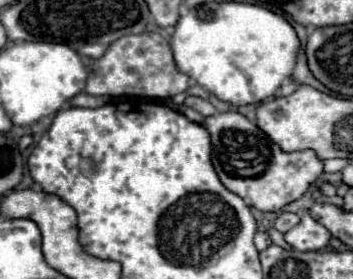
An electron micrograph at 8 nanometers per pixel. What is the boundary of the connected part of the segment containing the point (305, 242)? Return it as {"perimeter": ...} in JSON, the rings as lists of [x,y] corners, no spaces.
{"perimeter":[[[299,212],[299,216],[301,216],[301,222],[289,232],[285,232],[285,242],[301,252],[327,248],[331,234],[319,222],[315,222],[307,212]]]}

